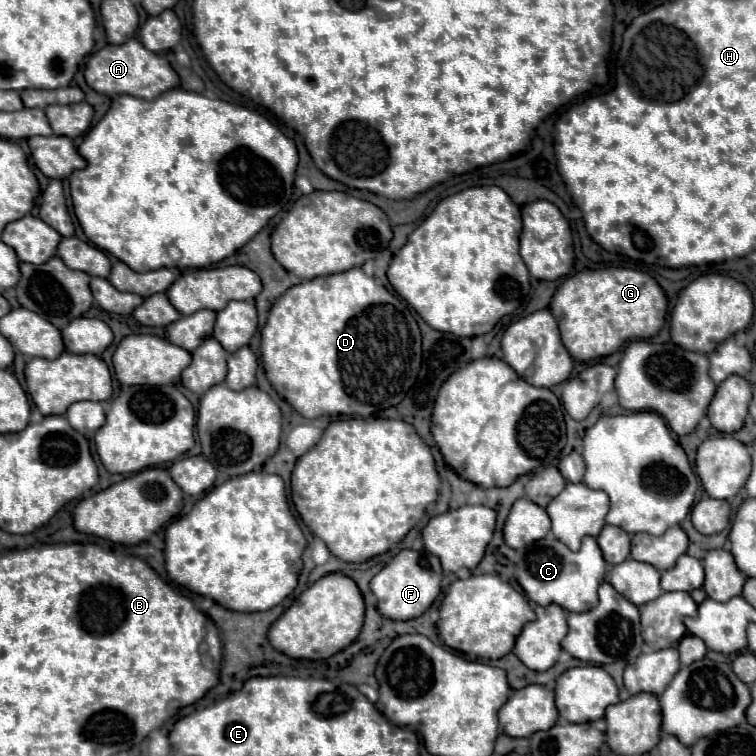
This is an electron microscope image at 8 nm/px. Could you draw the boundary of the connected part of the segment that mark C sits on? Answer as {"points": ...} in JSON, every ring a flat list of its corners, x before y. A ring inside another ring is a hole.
{"points":[[548,535,526,549,524,559,516,565,516,573,518,573,518,583,534,603,542,607,556,603,566,611,580,613,596,607,598,603,596,589,604,581,606,563,604,563,604,557,600,555,600,547,594,537,584,539,580,551,572,553,568,551,568,547,564,547,564,543]]}

